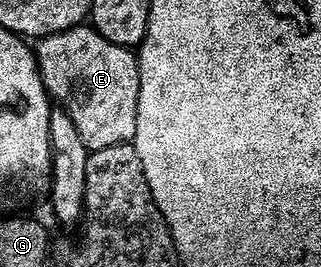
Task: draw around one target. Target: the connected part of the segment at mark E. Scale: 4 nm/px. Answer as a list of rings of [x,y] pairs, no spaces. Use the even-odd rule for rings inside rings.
[[[78,25],[40,38],[37,58],[39,76],[48,96],[72,119],[88,152],[134,140],[139,61],[132,48],[101,37],[90,25]]]

